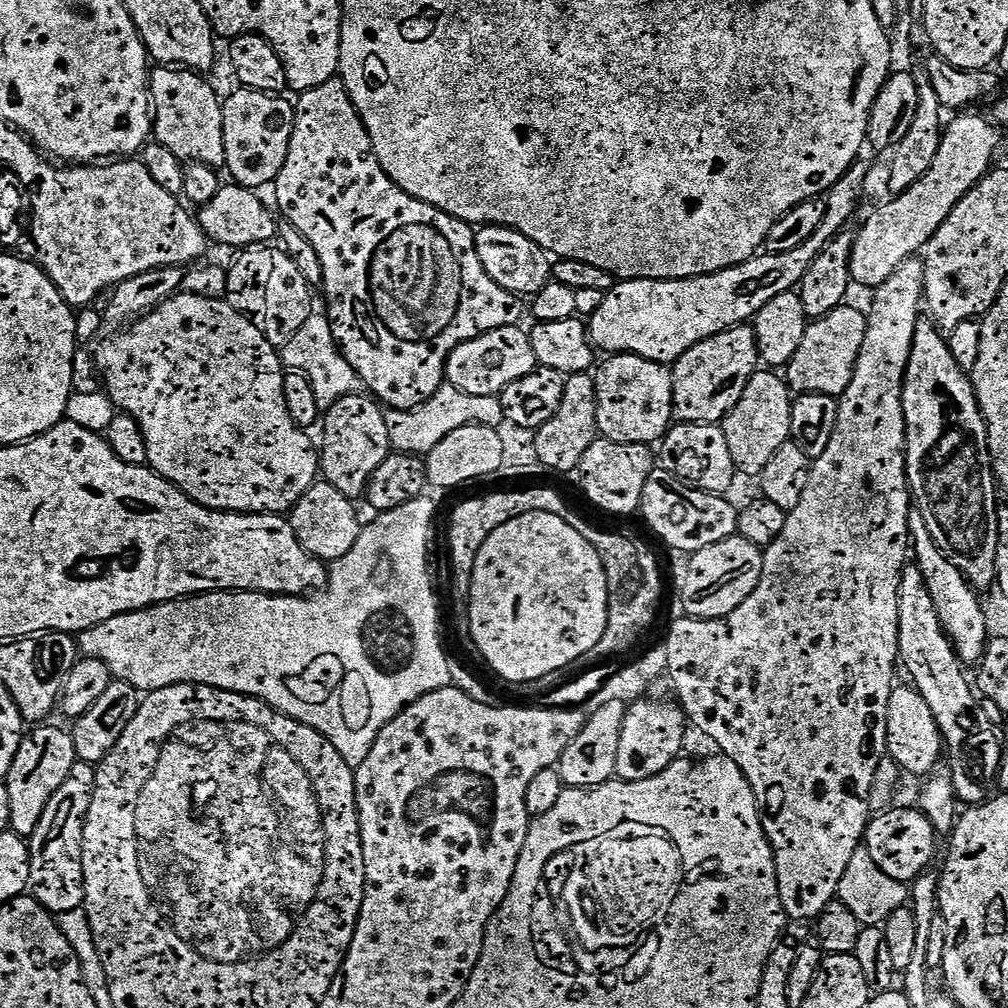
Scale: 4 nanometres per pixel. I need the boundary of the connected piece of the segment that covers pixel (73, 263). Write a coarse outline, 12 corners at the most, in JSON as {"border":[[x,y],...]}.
{"border":[[139,159],[20,176],[30,237],[80,310],[203,261],[193,213]]}

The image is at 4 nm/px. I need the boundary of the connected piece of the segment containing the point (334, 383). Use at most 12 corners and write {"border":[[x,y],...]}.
{"border":[[327,315],[282,347],[285,369],[310,378],[321,410],[361,391]]}

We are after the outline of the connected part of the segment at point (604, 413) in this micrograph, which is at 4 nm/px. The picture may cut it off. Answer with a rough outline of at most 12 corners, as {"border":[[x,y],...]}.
{"border":[[612,354],[594,372],[599,435],[649,446],[674,420],[671,371]]}

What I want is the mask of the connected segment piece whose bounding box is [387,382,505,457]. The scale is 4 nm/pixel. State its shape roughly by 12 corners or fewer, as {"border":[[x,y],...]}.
{"border":[[447,382],[387,417],[392,452],[419,457],[446,434],[505,423],[499,396]]}

